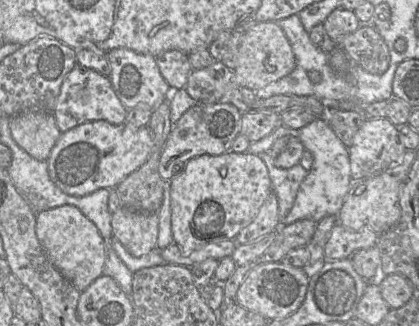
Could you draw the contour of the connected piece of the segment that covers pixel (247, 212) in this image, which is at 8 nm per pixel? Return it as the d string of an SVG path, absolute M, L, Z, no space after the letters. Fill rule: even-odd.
M228 151L221 155L200 155L188 160L182 171L170 180L171 230L174 242L185 250L196 250L211 242L235 239L240 230L256 217L271 192L268 168L256 154ZM222 167L227 169L225 177L220 174Z

